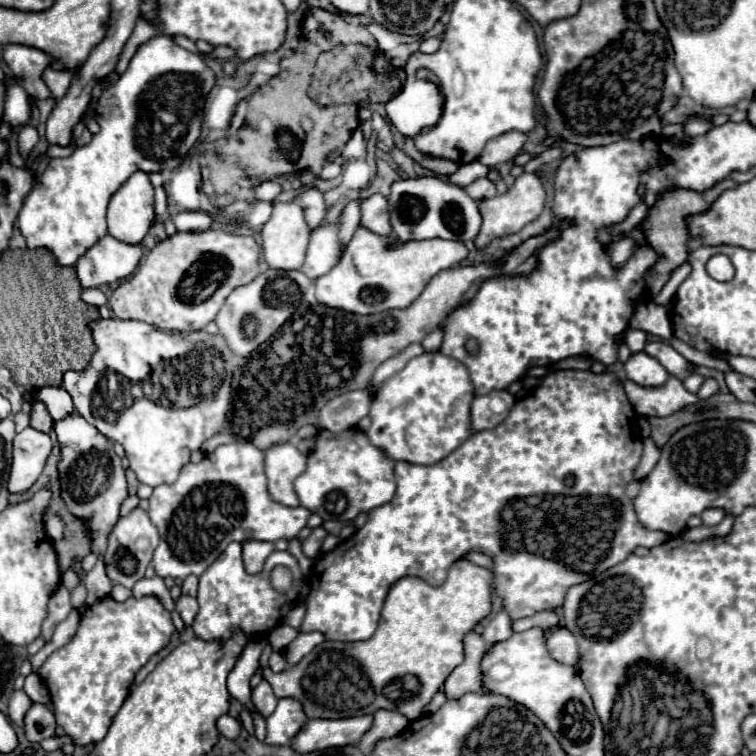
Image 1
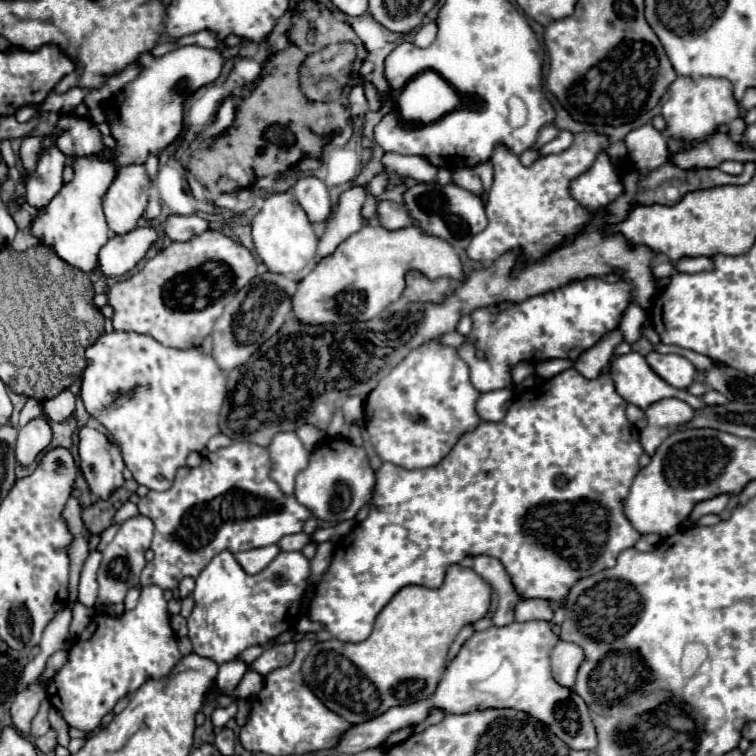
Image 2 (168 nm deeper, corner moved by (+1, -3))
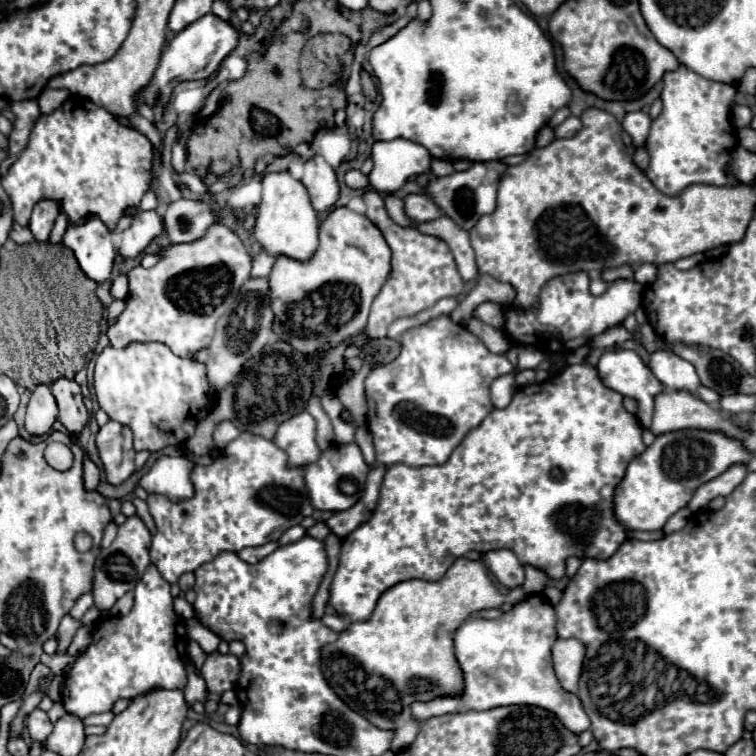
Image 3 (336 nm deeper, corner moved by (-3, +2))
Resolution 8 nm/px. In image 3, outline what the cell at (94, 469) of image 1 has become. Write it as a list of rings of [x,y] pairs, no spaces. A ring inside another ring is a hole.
[[[107,421],[97,433],[97,449],[111,485],[123,483],[135,471],[133,433],[129,427],[117,421]]]

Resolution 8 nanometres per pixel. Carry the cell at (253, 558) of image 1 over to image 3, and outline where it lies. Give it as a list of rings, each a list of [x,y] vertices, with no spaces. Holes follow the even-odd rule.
[[[271,541],[271,543],[259,545],[259,547],[247,547],[247,549],[239,551],[237,555],[239,555],[243,561],[247,561],[247,563],[259,563],[263,557],[267,557],[269,553],[273,553],[277,547],[279,547],[279,545],[277,545],[275,541]]]

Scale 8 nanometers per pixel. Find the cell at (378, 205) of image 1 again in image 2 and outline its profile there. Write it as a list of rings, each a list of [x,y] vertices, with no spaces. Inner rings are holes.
[[[381,200],[377,204],[377,224],[383,226],[385,230],[399,230],[411,224],[411,218],[407,218],[407,210],[403,210],[403,204],[397,202],[397,212],[395,204],[389,204],[391,200]]]

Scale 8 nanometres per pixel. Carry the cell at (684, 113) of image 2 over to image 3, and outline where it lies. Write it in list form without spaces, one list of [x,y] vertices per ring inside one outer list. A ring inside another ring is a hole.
[[[685,65],[663,75],[663,111],[653,119],[645,143],[649,151],[649,167],[645,173],[661,193],[677,197],[693,183],[739,185],[737,177],[727,169],[731,163],[731,151],[737,145],[735,129],[729,119],[735,93],[735,87],[699,77]]]

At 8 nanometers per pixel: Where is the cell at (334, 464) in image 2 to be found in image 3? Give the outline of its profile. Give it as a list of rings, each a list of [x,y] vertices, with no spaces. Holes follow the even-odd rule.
[[[355,443],[349,445],[333,445],[325,449],[315,465],[307,467],[305,485],[309,489],[309,497],[315,509],[321,511],[343,511],[359,501],[365,487],[365,477],[369,473],[369,465],[363,461],[363,455]]]

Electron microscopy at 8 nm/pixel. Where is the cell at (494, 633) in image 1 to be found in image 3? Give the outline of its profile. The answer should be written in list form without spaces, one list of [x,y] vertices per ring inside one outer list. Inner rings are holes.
[[[495,549],[495,551],[487,551],[485,555],[485,565],[487,569],[491,569],[491,573],[507,587],[513,589],[517,585],[523,583],[523,565],[519,563],[519,559],[515,557],[513,551],[509,549]]]

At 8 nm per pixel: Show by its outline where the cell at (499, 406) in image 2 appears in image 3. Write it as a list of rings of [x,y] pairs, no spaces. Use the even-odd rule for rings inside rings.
[[[515,373],[509,375],[501,375],[491,383],[491,401],[497,409],[503,409],[511,403],[513,395],[517,391],[517,383],[515,383]]]

